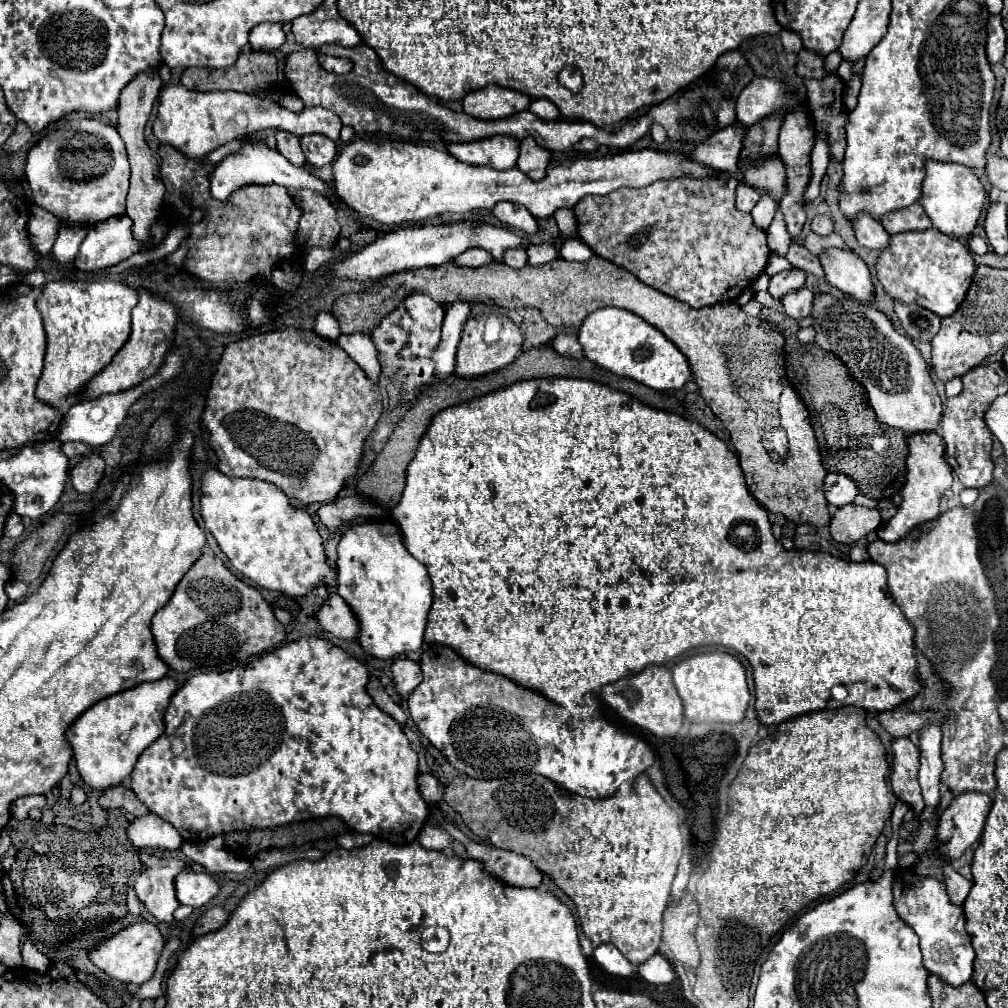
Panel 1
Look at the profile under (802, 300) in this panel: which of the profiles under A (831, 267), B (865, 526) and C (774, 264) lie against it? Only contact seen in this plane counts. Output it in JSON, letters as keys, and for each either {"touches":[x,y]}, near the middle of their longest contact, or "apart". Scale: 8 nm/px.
{"A":"apart","B":"apart","C":"apart"}

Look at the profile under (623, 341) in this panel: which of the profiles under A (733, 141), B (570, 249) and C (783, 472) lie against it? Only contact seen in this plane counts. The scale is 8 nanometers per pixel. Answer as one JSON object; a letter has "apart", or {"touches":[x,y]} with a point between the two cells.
{"A":"apart","B":"apart","C":{"touches":[649,324]}}

